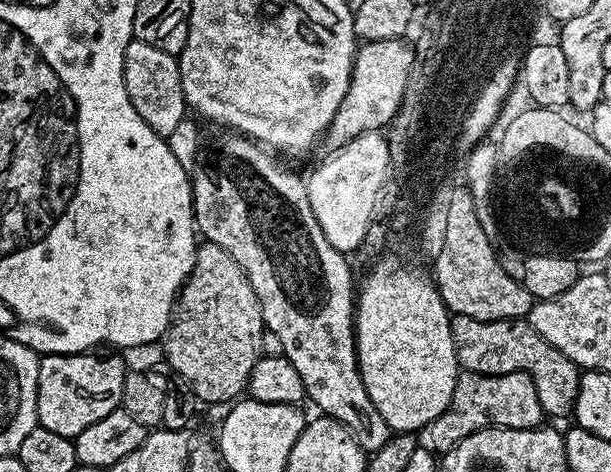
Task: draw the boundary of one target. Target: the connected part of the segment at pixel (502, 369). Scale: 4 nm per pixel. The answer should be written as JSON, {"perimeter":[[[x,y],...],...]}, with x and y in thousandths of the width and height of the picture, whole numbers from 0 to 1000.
{"perimeter":[[[743,667],[738,676],[738,699],[753,784],[787,794],[858,790],[872,803],[872,820],[879,820],[879,845],[885,845],[885,862],[897,886],[921,883],[926,875],[930,881],[939,869],[951,797],[948,775],[938,769],[938,761],[918,752],[918,744],[912,744],[912,735],[892,727],[892,718],[885,718],[885,710],[879,710],[879,701],[872,701],[872,693],[861,676],[789,680],[787,676],[768,676],[768,667]]]}

